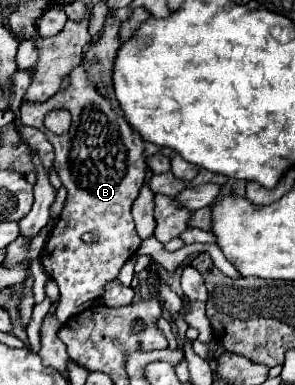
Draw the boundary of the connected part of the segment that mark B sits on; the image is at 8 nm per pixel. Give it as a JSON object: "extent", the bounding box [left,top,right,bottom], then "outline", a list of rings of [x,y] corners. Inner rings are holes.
{"extent":[18,65,146,321],"outline":[[[82,65],[74,67],[68,79],[68,87],[50,101],[24,101],[18,111],[18,117],[26,127],[44,131],[54,145],[54,167],[62,185],[68,189],[68,201],[40,255],[44,271],[60,289],[60,303],[56,307],[56,317],[60,321],[74,317],[82,303],[98,299],[102,285],[118,279],[122,265],[138,251],[142,239],[134,229],[130,205],[144,183],[146,171],[140,133],[134,131],[124,117],[112,111],[108,99],[98,93],[86,69],[82,69]],[[60,107],[66,107],[72,115],[72,125],[66,135],[54,135],[44,127],[44,115]],[[86,231],[96,233],[98,241],[90,245],[84,243],[82,235]]]}

